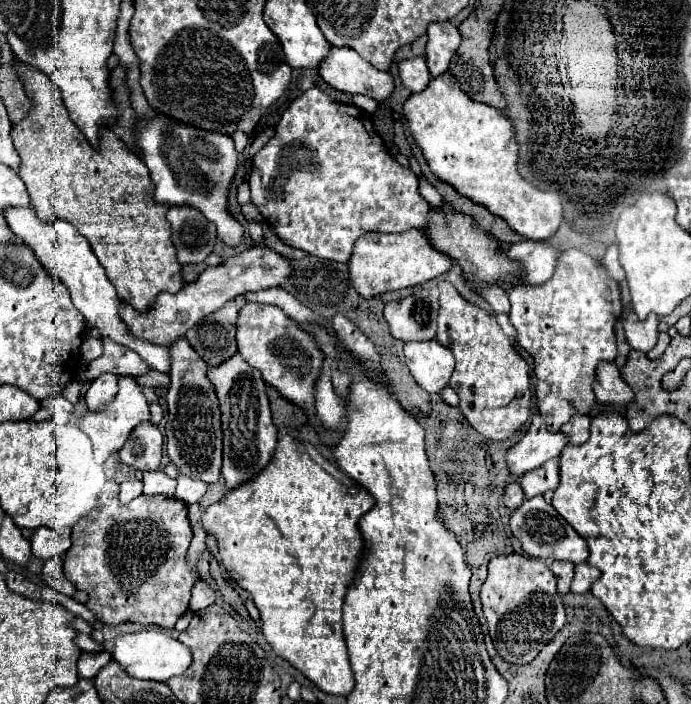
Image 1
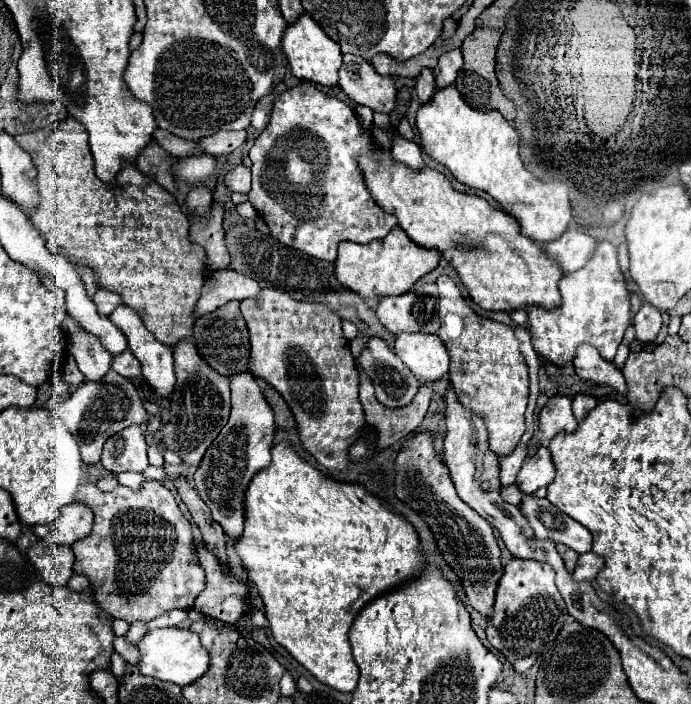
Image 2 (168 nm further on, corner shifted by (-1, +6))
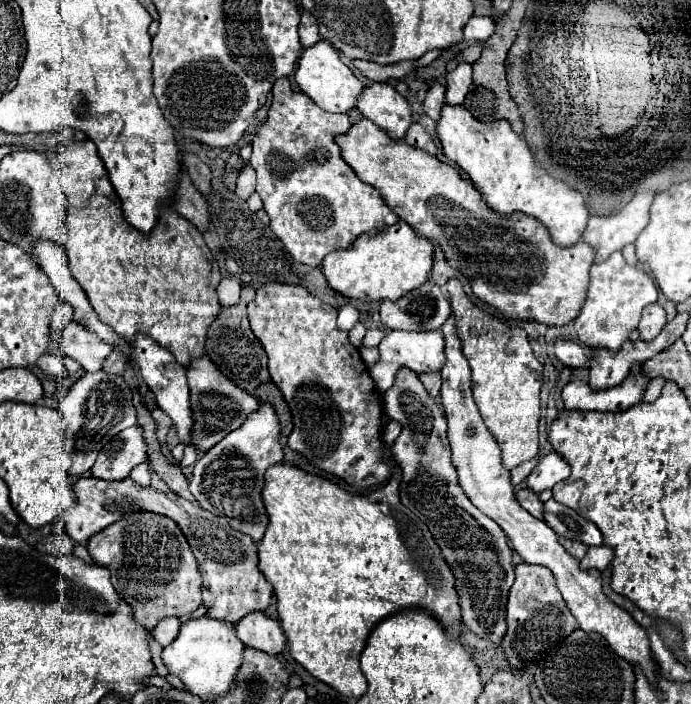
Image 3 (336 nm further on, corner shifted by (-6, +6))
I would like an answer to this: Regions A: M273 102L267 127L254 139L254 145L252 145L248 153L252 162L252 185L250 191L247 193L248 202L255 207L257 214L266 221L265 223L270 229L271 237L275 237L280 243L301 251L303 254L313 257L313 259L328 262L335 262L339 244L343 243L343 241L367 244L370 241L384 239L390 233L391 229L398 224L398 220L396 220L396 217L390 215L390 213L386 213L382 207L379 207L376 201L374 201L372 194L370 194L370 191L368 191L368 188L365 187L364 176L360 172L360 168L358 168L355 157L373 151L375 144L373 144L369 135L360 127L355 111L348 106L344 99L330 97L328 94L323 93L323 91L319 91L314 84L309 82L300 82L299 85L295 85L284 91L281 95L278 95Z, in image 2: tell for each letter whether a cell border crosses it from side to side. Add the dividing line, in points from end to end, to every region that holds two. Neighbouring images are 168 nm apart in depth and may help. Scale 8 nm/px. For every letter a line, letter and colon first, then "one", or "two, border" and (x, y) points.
A: one

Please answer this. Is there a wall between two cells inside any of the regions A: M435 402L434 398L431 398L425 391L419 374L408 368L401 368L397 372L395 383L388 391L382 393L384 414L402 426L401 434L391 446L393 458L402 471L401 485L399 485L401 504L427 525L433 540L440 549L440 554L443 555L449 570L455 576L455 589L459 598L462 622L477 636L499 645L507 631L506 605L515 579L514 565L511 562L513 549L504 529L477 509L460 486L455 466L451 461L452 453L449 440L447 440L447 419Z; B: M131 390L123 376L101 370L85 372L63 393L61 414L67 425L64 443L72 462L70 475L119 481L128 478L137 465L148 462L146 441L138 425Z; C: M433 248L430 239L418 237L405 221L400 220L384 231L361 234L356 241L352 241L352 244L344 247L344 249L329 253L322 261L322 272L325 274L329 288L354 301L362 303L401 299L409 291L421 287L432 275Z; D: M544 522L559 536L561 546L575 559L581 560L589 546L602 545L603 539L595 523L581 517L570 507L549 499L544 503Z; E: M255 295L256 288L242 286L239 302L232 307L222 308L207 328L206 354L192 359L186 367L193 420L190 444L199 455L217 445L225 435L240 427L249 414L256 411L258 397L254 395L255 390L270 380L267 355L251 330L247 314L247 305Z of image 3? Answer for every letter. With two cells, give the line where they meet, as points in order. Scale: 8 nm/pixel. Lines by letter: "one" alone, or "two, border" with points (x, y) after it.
A: one
B: two, border (137, 424), (124, 428), (115, 434), (98, 451), (88, 472), (89, 474)
C: one
D: two, border (559, 537), (562, 535), (588, 546)
E: two, border (206, 354), (234, 384), (253, 394)

